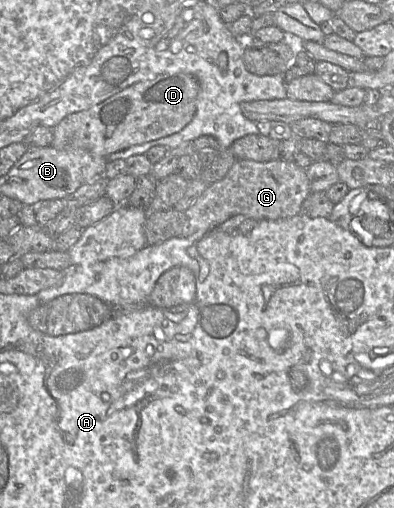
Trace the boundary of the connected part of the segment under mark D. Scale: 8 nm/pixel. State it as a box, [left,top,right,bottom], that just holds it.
[52,72,200,156]

